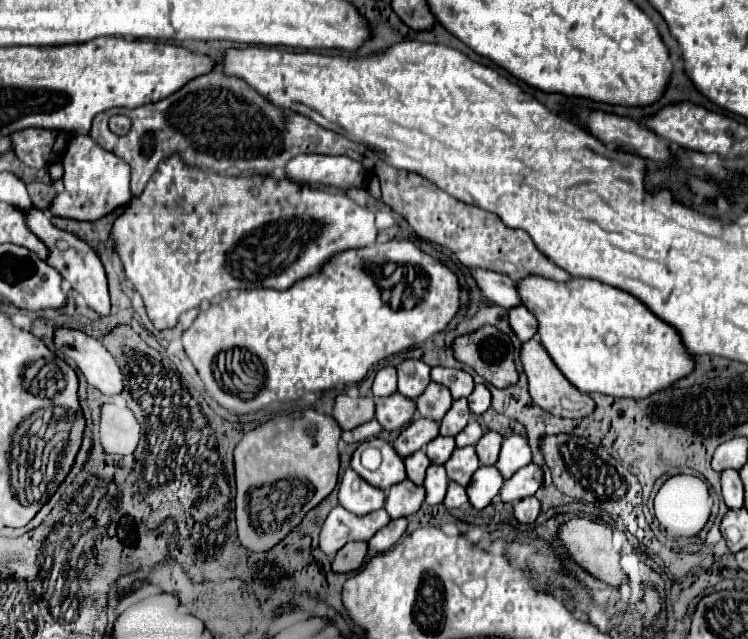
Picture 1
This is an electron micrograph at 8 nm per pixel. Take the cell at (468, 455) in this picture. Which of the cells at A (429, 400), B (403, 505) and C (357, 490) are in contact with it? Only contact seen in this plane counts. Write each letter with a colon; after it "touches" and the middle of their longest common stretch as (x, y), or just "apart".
A: apart
B: apart
C: apart

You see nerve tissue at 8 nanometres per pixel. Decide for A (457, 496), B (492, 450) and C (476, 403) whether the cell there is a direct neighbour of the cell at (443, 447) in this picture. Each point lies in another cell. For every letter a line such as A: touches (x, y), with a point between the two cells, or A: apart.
A: apart
B: apart
C: apart

